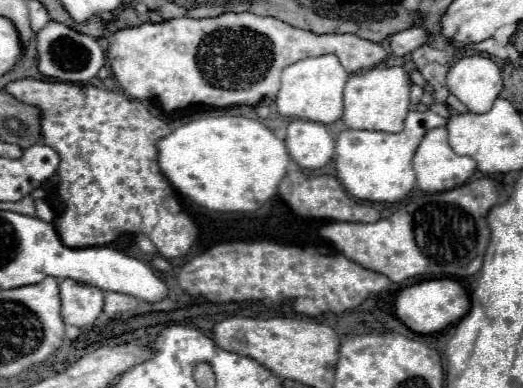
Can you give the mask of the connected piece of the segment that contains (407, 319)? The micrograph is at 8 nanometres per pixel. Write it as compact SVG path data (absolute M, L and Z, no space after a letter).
M452 278L424 280L412 286L406 286L396 296L396 316L416 334L434 334L442 332L446 326L458 322L470 310L470 298L464 286Z

